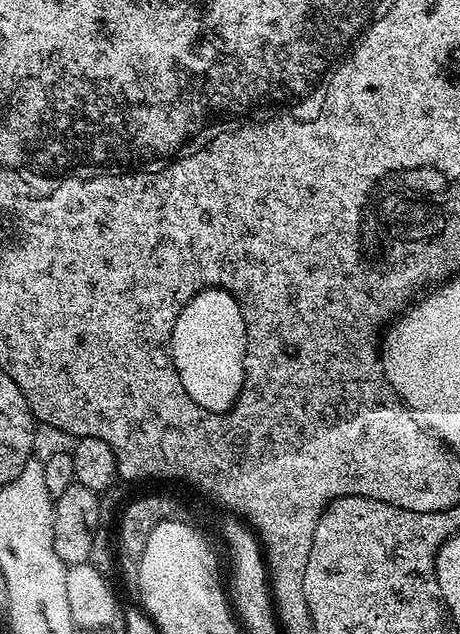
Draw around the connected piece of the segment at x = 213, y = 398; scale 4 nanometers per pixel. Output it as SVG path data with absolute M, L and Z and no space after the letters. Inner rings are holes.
M216 288L197 293L175 320L169 354L187 396L210 414L224 414L245 383L245 312L236 296Z

